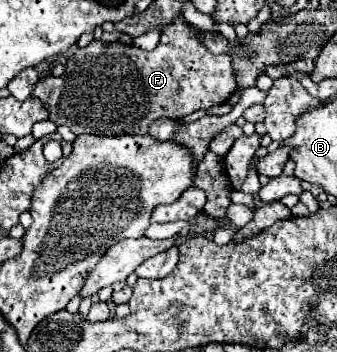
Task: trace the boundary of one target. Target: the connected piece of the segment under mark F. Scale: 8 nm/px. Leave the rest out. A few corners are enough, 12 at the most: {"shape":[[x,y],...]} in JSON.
{"shape":[[183,18],[93,40],[31,98],[75,134],[147,134],[235,92]]}

